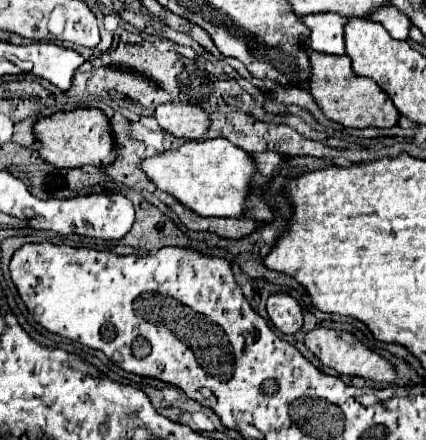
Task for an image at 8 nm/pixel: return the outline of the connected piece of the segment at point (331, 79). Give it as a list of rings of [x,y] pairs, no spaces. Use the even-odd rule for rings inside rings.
[[[301,44],[299,48],[309,54],[309,62],[311,62],[311,74],[307,84],[309,94],[313,96],[313,100],[317,102],[317,106],[329,120],[339,122],[343,126],[351,126],[351,128],[369,128],[369,126],[389,128],[397,124],[399,114],[391,98],[373,80],[357,78],[351,70],[351,62],[347,54],[343,56],[321,54],[321,52],[313,52],[305,44]]]

